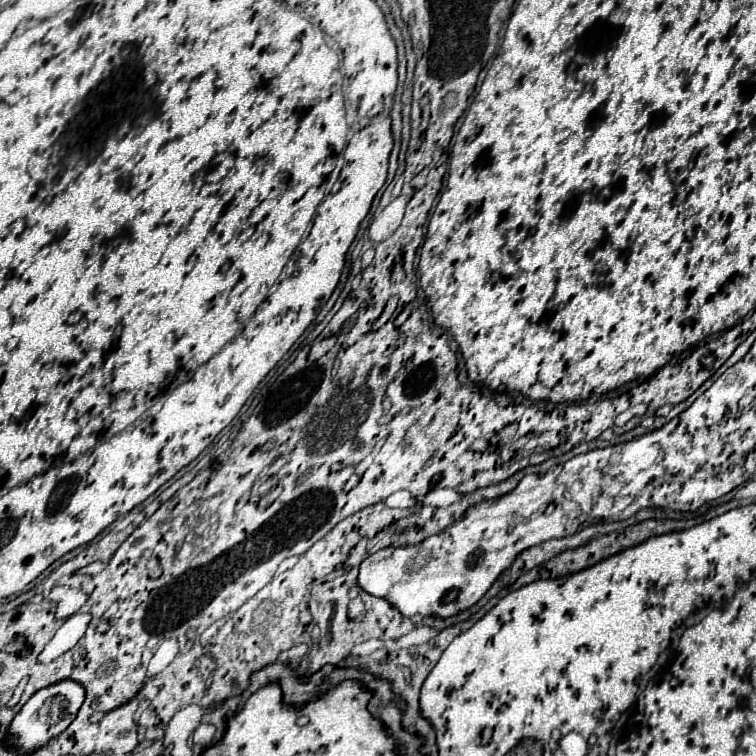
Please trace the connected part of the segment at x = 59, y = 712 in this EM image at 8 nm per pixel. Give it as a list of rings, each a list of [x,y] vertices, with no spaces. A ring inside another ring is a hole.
[[[62,680],[58,684],[38,690],[10,722],[4,744],[10,750],[16,750],[18,754],[32,754],[34,750],[46,746],[54,736],[58,736],[60,732],[64,732],[70,726],[70,722],[76,718],[80,706],[82,706],[82,702],[84,702],[82,686],[74,684],[74,680]],[[54,700],[66,700],[66,702],[54,702]]]

